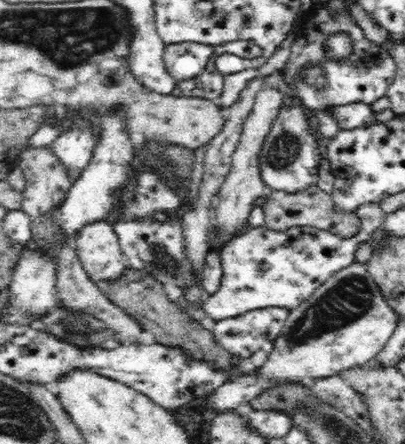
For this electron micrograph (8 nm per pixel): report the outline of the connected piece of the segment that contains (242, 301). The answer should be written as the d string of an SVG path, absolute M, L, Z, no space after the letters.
M378 203L360 206L355 216L360 218L360 232L352 238L340 238L315 227L295 226L284 232L275 232L266 227L252 227L242 235L228 239L226 243L217 250L221 260L222 278L219 289L214 294L205 295L203 309L210 321L216 322L241 316L246 312L265 307L279 307L294 310L302 302L312 296L316 289L324 285L330 277L338 274L342 269L348 268L356 262L354 253L362 242L377 241L384 231L383 224L386 223L387 214L382 211Z

